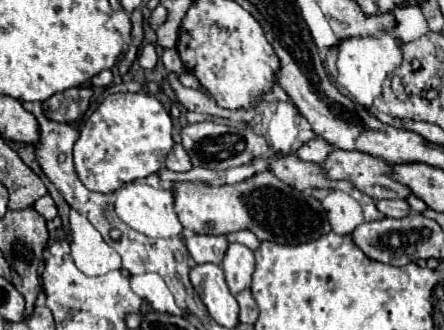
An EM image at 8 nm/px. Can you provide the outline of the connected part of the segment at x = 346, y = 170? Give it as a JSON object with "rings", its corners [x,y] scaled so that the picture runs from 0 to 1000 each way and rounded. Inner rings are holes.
{"rings":[[[750,452],[727,494],[718,494],[723,518],[736,542],[768,542],[786,548],[813,585],[840,603],[917,603],[926,579],[885,548],[876,524],[876,500],[863,482],[813,458],[773,458]]]}

